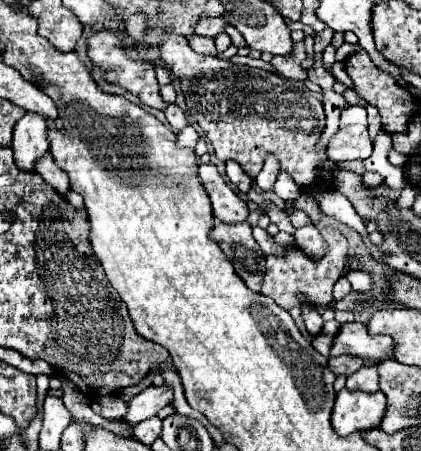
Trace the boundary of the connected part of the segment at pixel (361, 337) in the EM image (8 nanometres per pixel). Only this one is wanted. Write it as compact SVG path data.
M343 323L333 339L331 357L353 355L367 361L383 361L393 355L393 339L387 335L371 335L363 323Z

